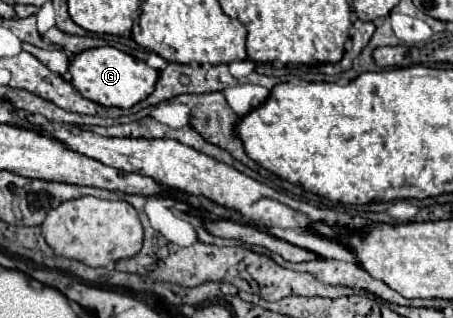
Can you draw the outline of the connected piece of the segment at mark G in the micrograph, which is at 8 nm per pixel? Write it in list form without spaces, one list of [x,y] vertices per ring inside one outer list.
[[[101,46],[101,48],[89,48],[83,52],[77,52],[69,60],[69,70],[73,88],[85,96],[91,102],[97,102],[101,106],[117,106],[117,108],[131,108],[149,92],[153,92],[153,84],[157,82],[157,70],[149,68],[145,62],[113,48],[113,46]]]

